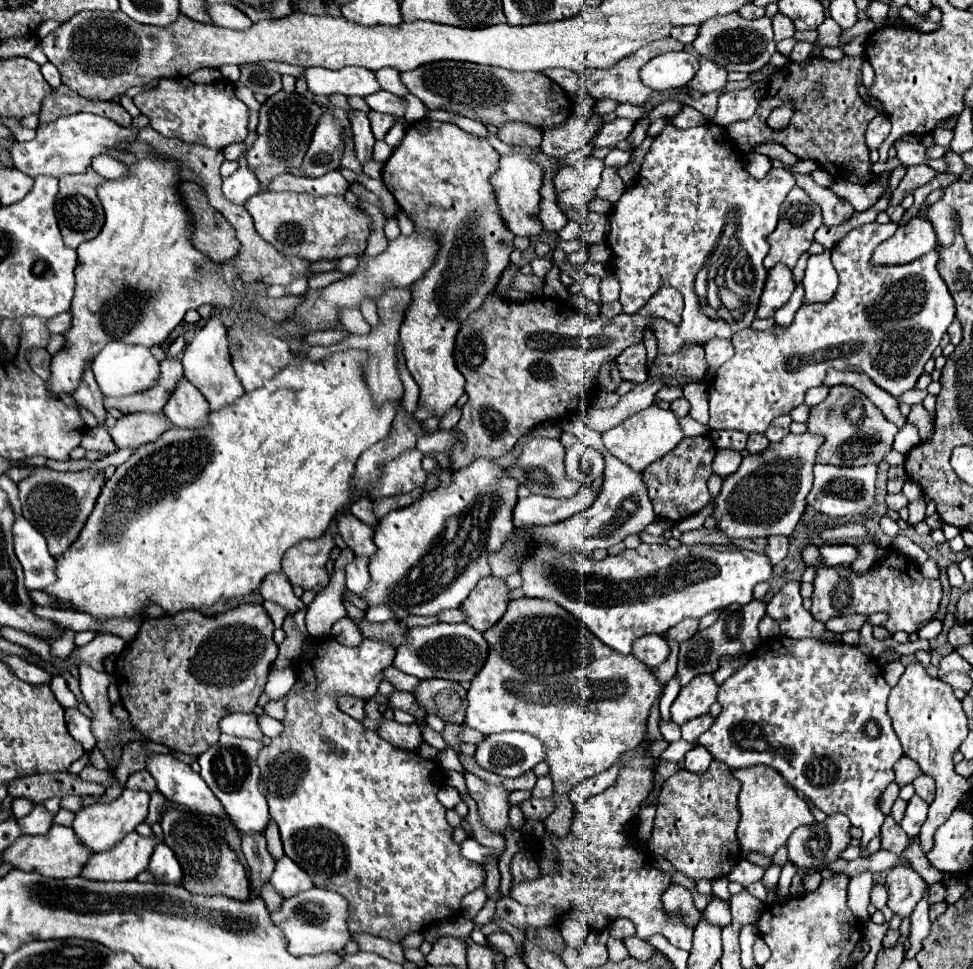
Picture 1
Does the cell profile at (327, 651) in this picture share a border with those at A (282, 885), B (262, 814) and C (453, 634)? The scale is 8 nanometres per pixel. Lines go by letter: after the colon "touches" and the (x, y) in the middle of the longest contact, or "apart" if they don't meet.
A: touches (301, 868)
B: touches (259, 782)
C: touches (394, 655)

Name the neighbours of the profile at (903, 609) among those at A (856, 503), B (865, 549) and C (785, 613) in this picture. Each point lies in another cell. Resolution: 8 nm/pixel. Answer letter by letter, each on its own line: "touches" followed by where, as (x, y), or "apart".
A: apart
B: touches (862, 573)
C: touches (815, 618)

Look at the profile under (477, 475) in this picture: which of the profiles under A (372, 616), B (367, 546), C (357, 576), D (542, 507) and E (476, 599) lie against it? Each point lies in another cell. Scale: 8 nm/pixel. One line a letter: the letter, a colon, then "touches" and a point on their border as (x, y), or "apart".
A: touches (385, 605)
B: touches (375, 545)
C: touches (369, 577)
D: touches (512, 513)
E: touches (473, 589)

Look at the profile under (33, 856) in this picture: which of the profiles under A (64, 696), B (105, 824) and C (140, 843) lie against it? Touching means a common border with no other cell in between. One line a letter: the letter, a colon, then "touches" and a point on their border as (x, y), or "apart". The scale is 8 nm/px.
A: apart
B: touches (81, 840)
C: touches (87, 864)

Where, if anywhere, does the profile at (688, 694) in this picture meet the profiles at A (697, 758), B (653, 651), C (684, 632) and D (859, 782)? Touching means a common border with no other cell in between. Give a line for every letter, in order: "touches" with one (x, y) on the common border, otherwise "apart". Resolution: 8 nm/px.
A: apart
B: apart
C: apart
D: touches (717, 692)

